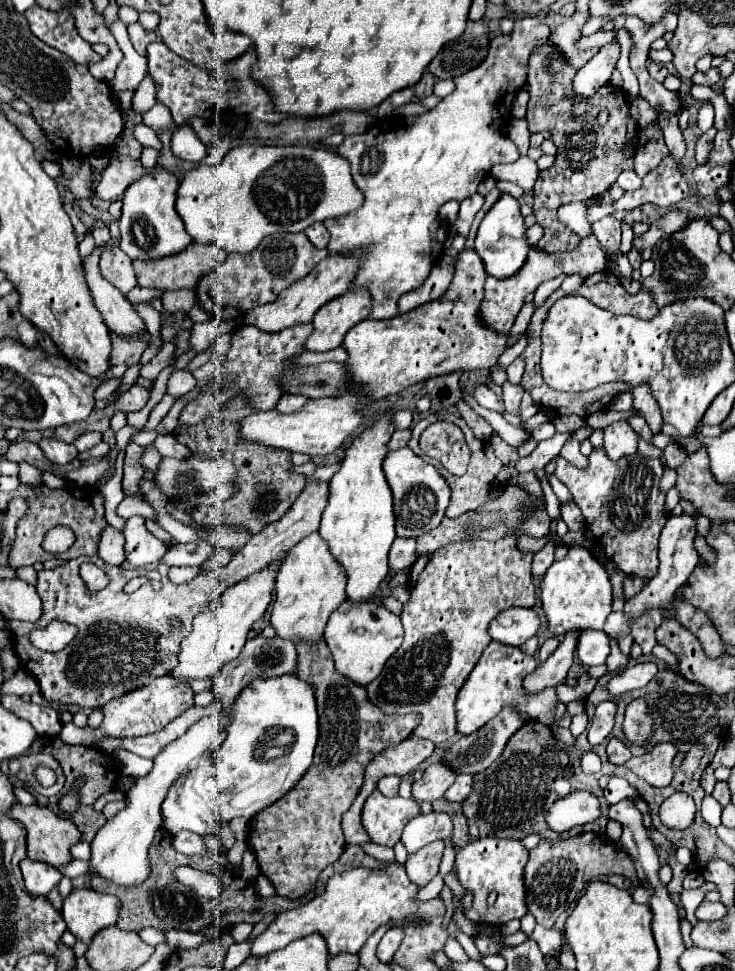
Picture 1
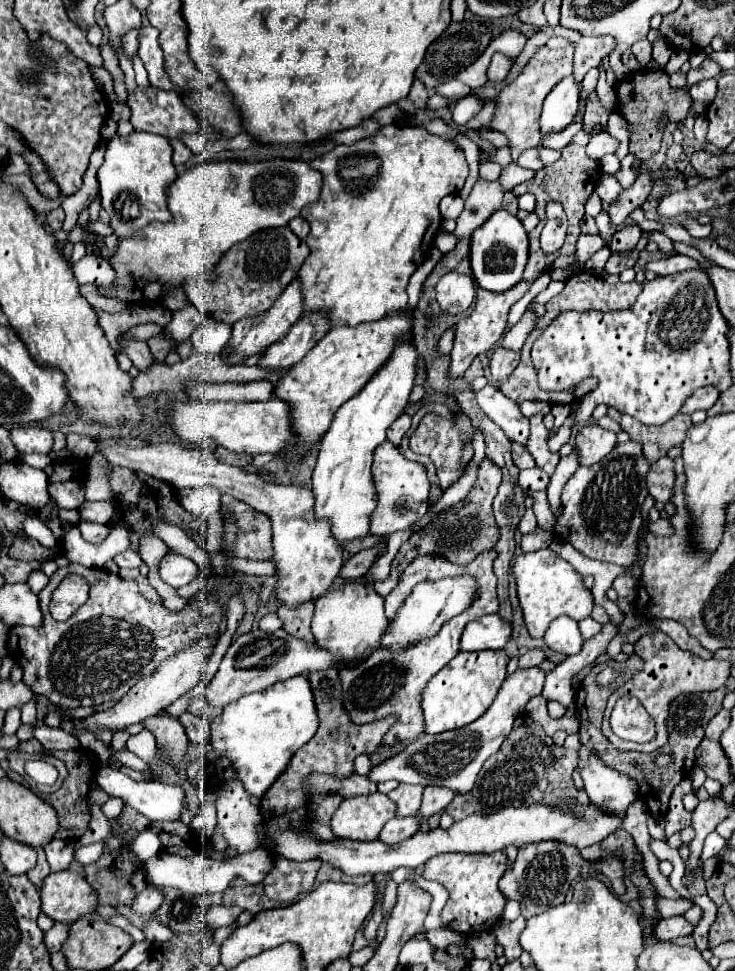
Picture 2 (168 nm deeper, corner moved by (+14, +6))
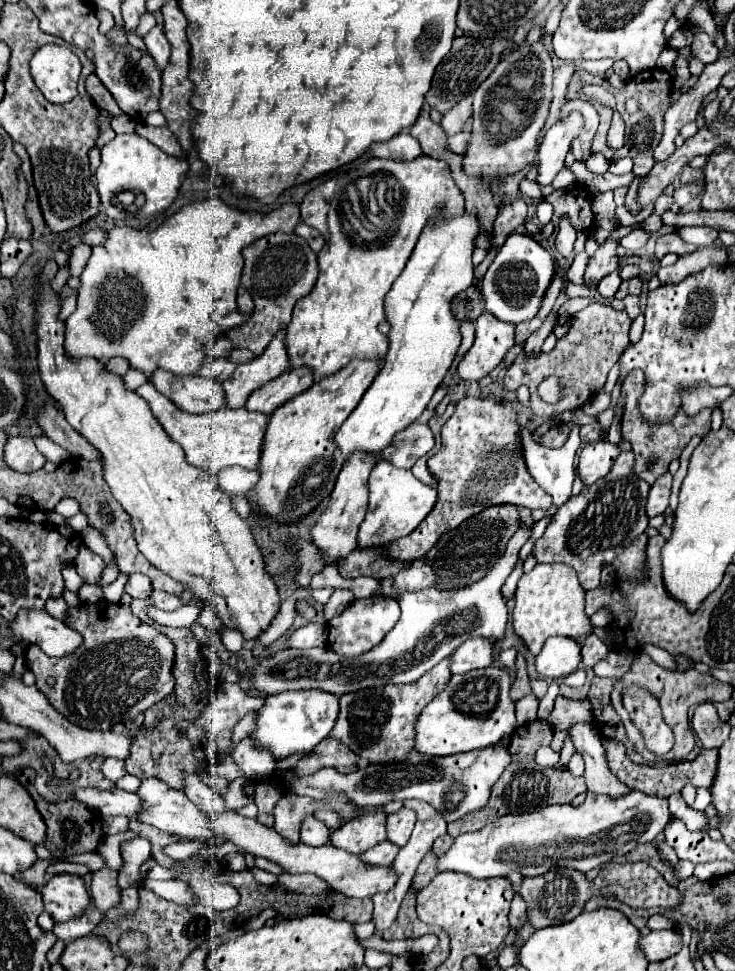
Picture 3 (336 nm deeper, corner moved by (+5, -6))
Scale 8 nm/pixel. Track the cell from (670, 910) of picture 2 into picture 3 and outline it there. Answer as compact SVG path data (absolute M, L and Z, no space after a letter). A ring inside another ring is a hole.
M652 914L648 918L648 922L646 922L646 928L650 928L650 930L664 930L664 928L672 928L672 922L670 922L670 918L666 918L662 914Z

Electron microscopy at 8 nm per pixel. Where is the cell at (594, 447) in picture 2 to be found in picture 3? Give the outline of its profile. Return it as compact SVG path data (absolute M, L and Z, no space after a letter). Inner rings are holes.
M608 440L586 444L578 458L578 478L584 486L592 486L596 480L604 478L610 468L614 466L614 460L618 458L620 448Z

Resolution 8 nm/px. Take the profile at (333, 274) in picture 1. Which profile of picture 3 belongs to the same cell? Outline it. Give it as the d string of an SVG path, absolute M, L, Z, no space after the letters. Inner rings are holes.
M284 330L274 336L268 348L252 362L238 364L236 372L222 384L226 396L226 408L242 408L250 392L258 390L262 384L278 378L290 366L284 346Z

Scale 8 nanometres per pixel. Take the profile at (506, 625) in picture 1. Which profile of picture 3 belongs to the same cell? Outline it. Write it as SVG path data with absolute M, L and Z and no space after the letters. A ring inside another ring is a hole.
M470 638L460 644L450 658L452 674L466 674L476 668L486 668L494 660L494 644L490 644L490 640L486 638Z

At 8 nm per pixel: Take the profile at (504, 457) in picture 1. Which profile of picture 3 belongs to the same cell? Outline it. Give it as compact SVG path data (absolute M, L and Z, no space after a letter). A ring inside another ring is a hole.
M504 504L504 506L486 508L480 514L472 516L470 520L462 522L450 534L442 536L424 560L406 564L396 574L394 588L396 590L422 590L430 586L430 588L450 590L450 588L470 586L472 582L478 582L482 580L482 576L486 576L486 572L490 570L490 564L494 564L494 560L502 556L508 540L518 530L518 526L520 526L520 516L514 506Z

